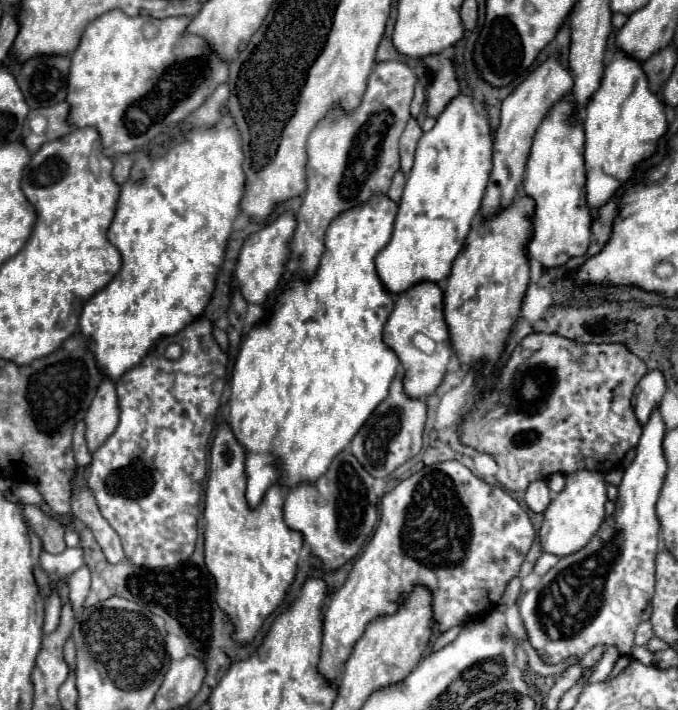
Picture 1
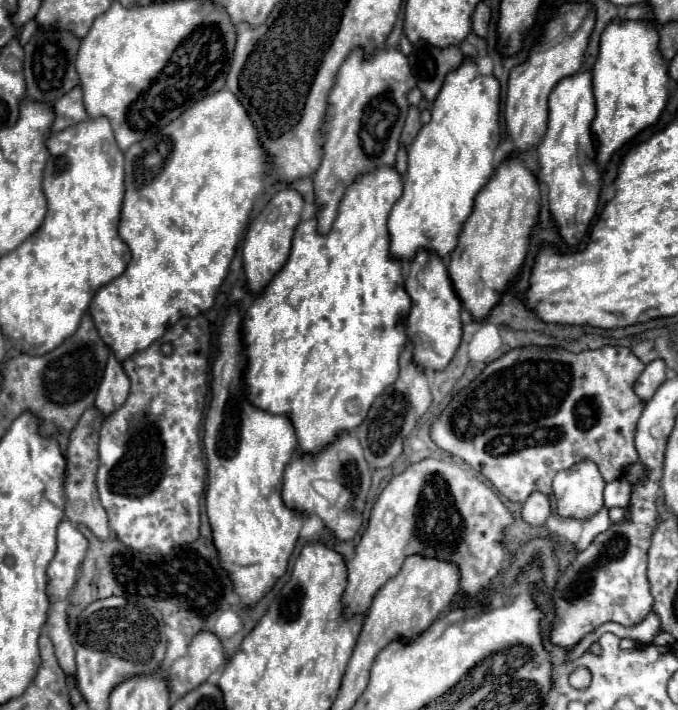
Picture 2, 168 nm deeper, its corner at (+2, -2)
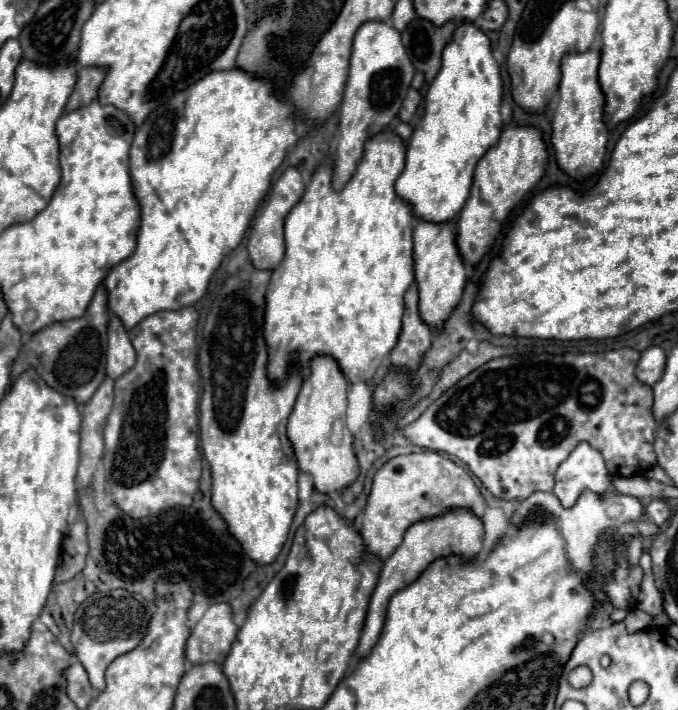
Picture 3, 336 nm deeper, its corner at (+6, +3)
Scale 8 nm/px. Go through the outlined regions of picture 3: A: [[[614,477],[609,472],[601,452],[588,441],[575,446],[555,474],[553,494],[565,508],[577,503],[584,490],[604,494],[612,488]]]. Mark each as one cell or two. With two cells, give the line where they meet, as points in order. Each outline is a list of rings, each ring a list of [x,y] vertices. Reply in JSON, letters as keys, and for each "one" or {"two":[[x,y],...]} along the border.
{"A":"one"}

